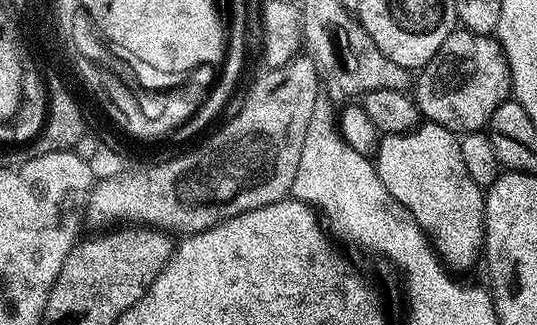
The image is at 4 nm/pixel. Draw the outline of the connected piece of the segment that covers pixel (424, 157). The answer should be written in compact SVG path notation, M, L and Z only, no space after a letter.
M424 121L408 133L385 133L381 136L374 154L374 164L386 191L414 215L416 222L424 228L437 250L456 265L470 265L481 256L484 244L484 198L485 190L466 171L462 160L460 137L452 130Z

